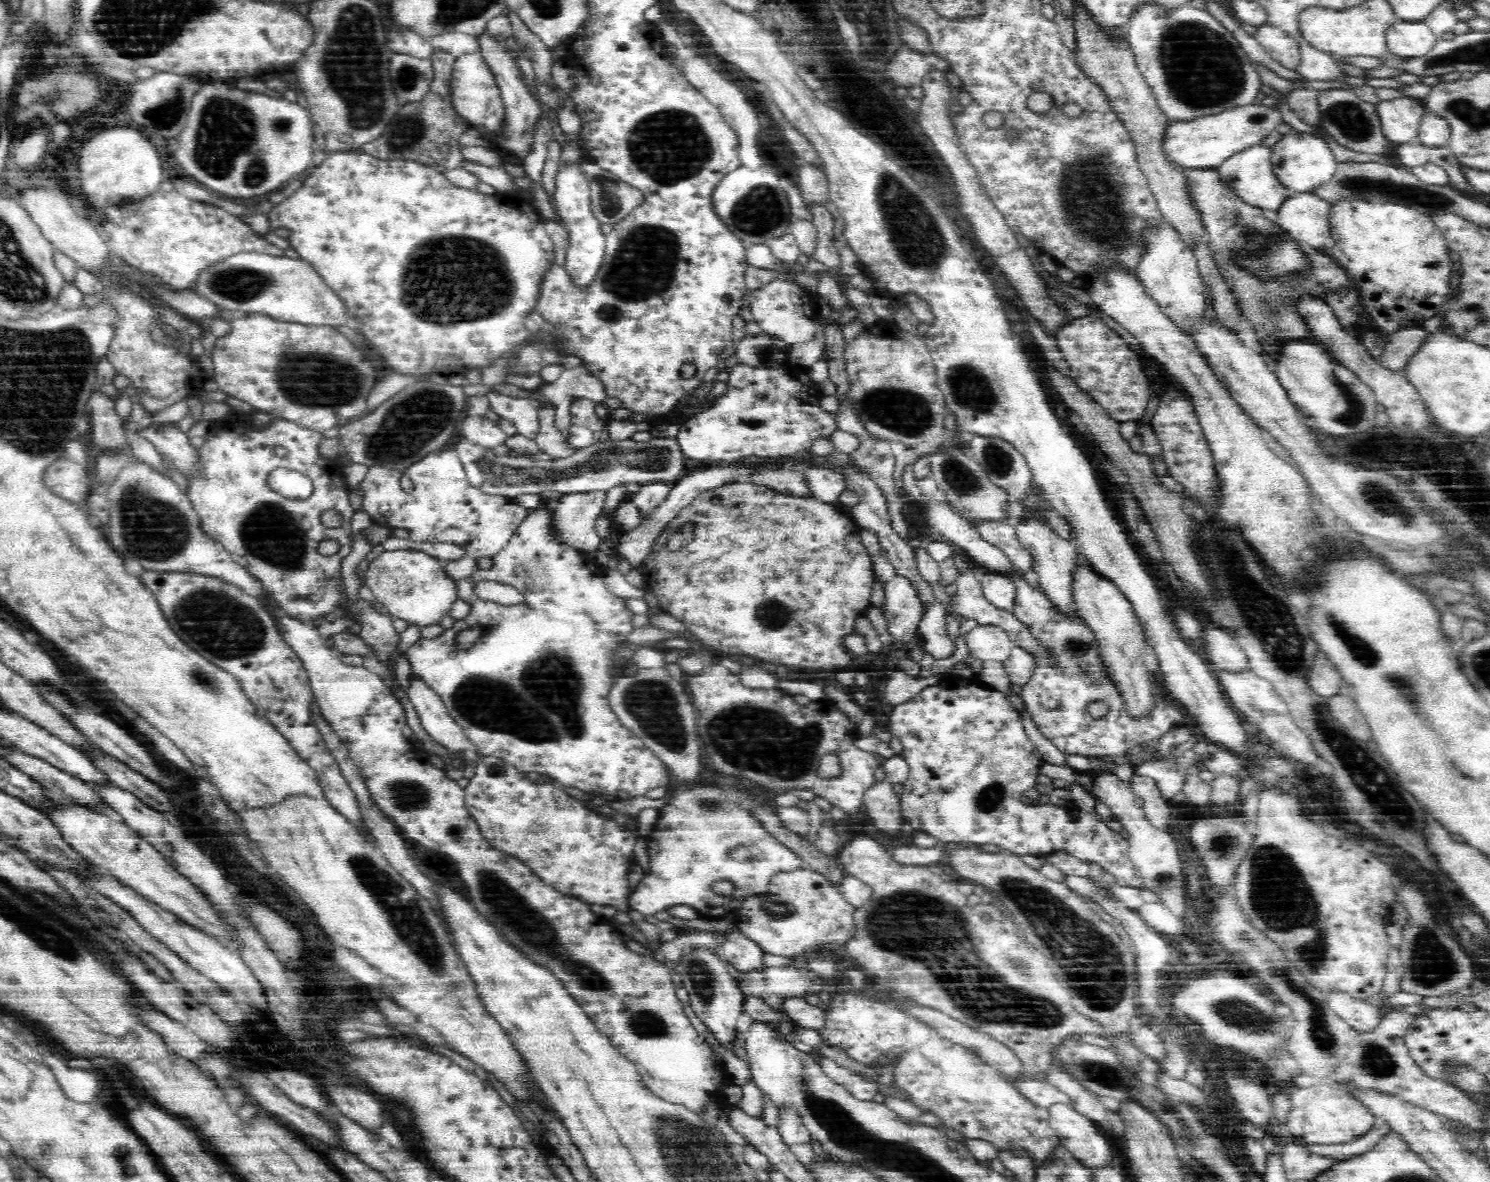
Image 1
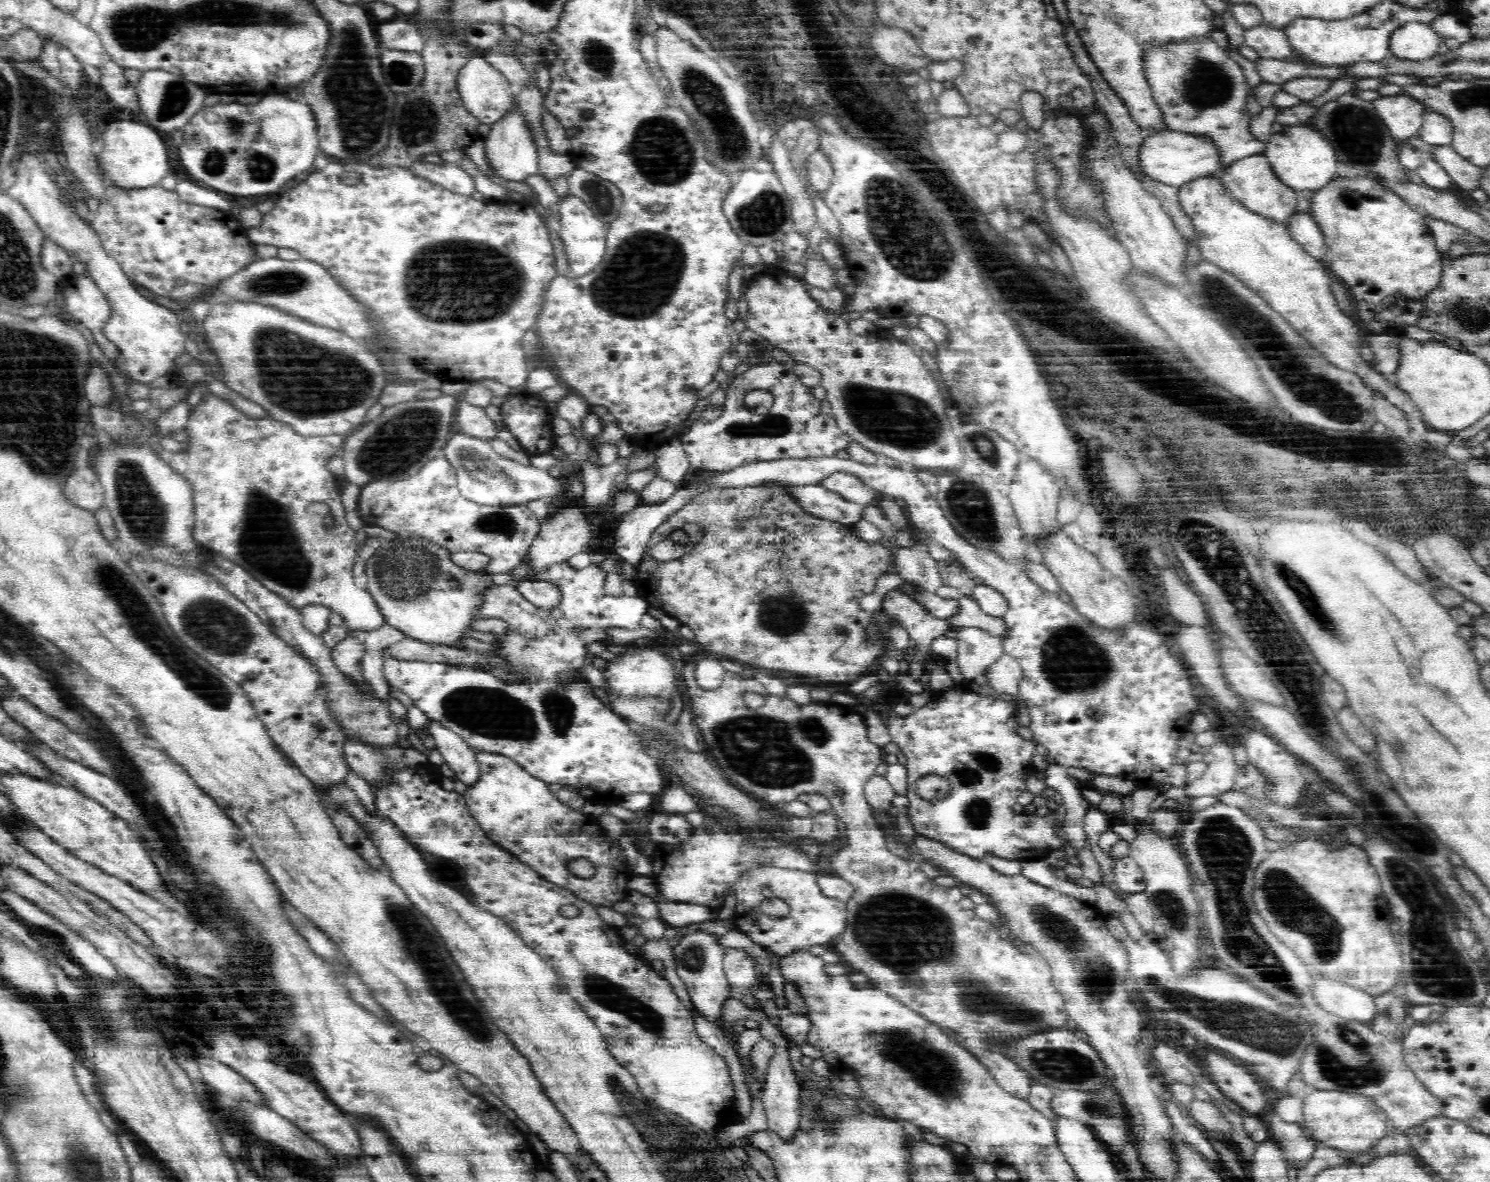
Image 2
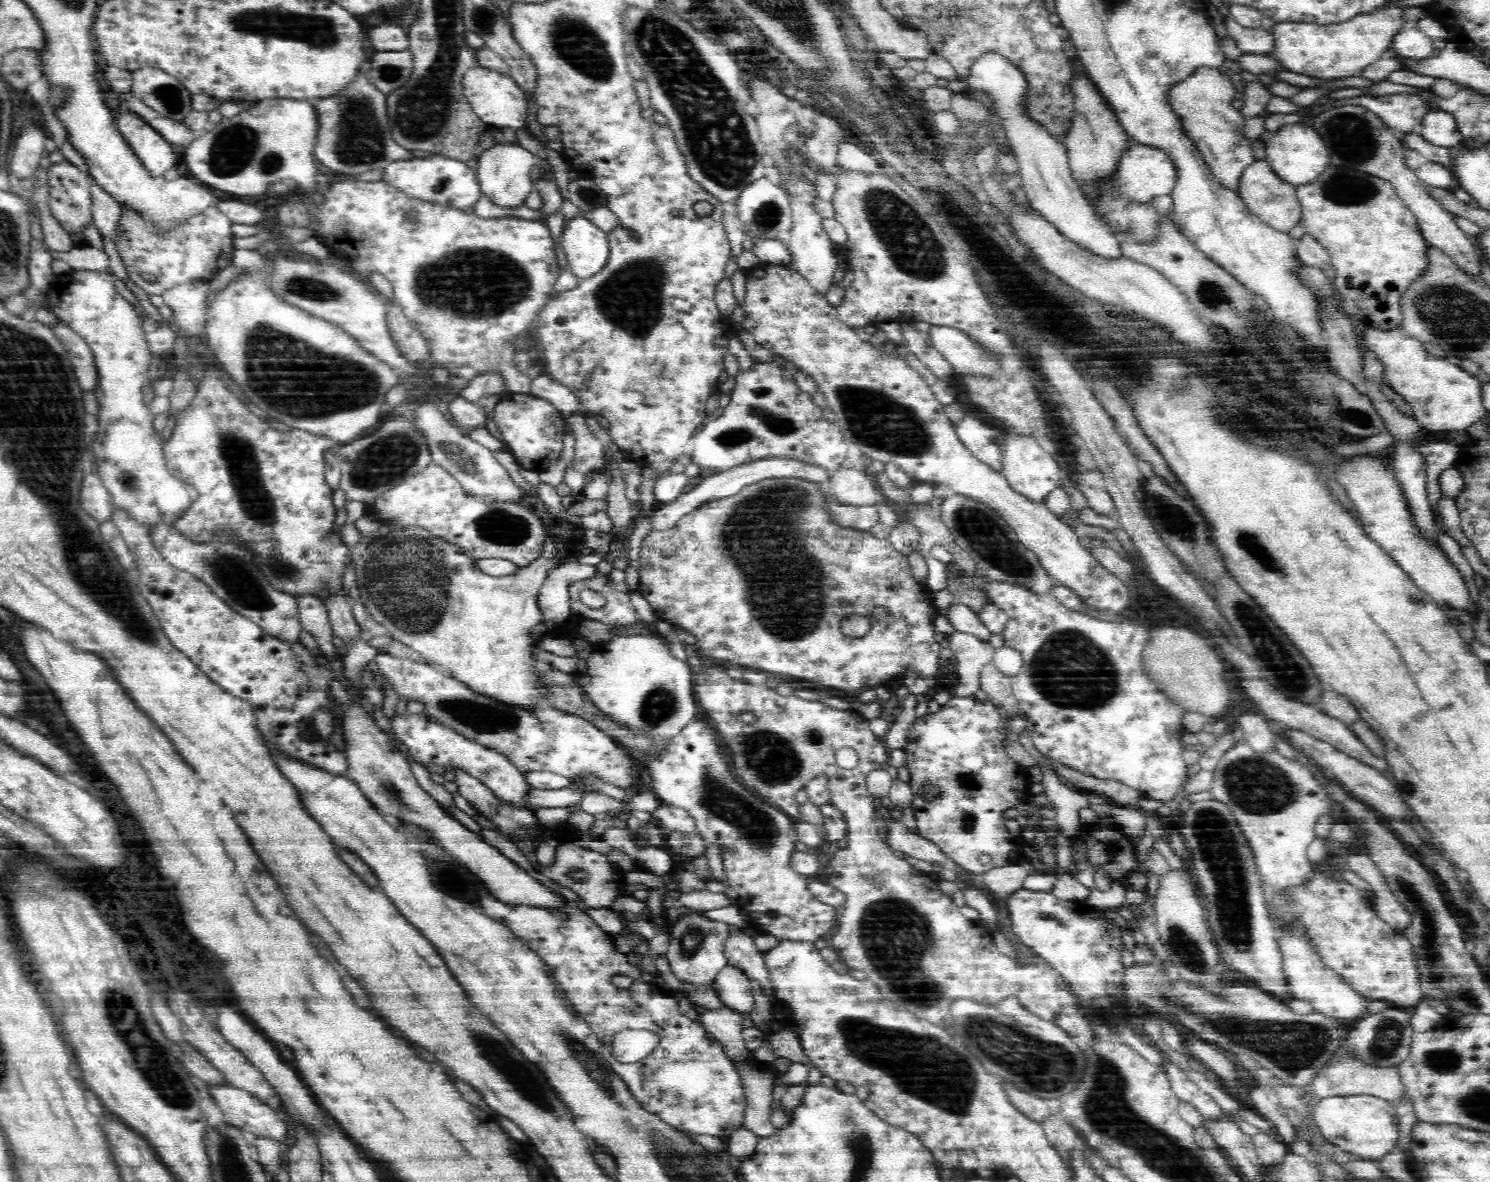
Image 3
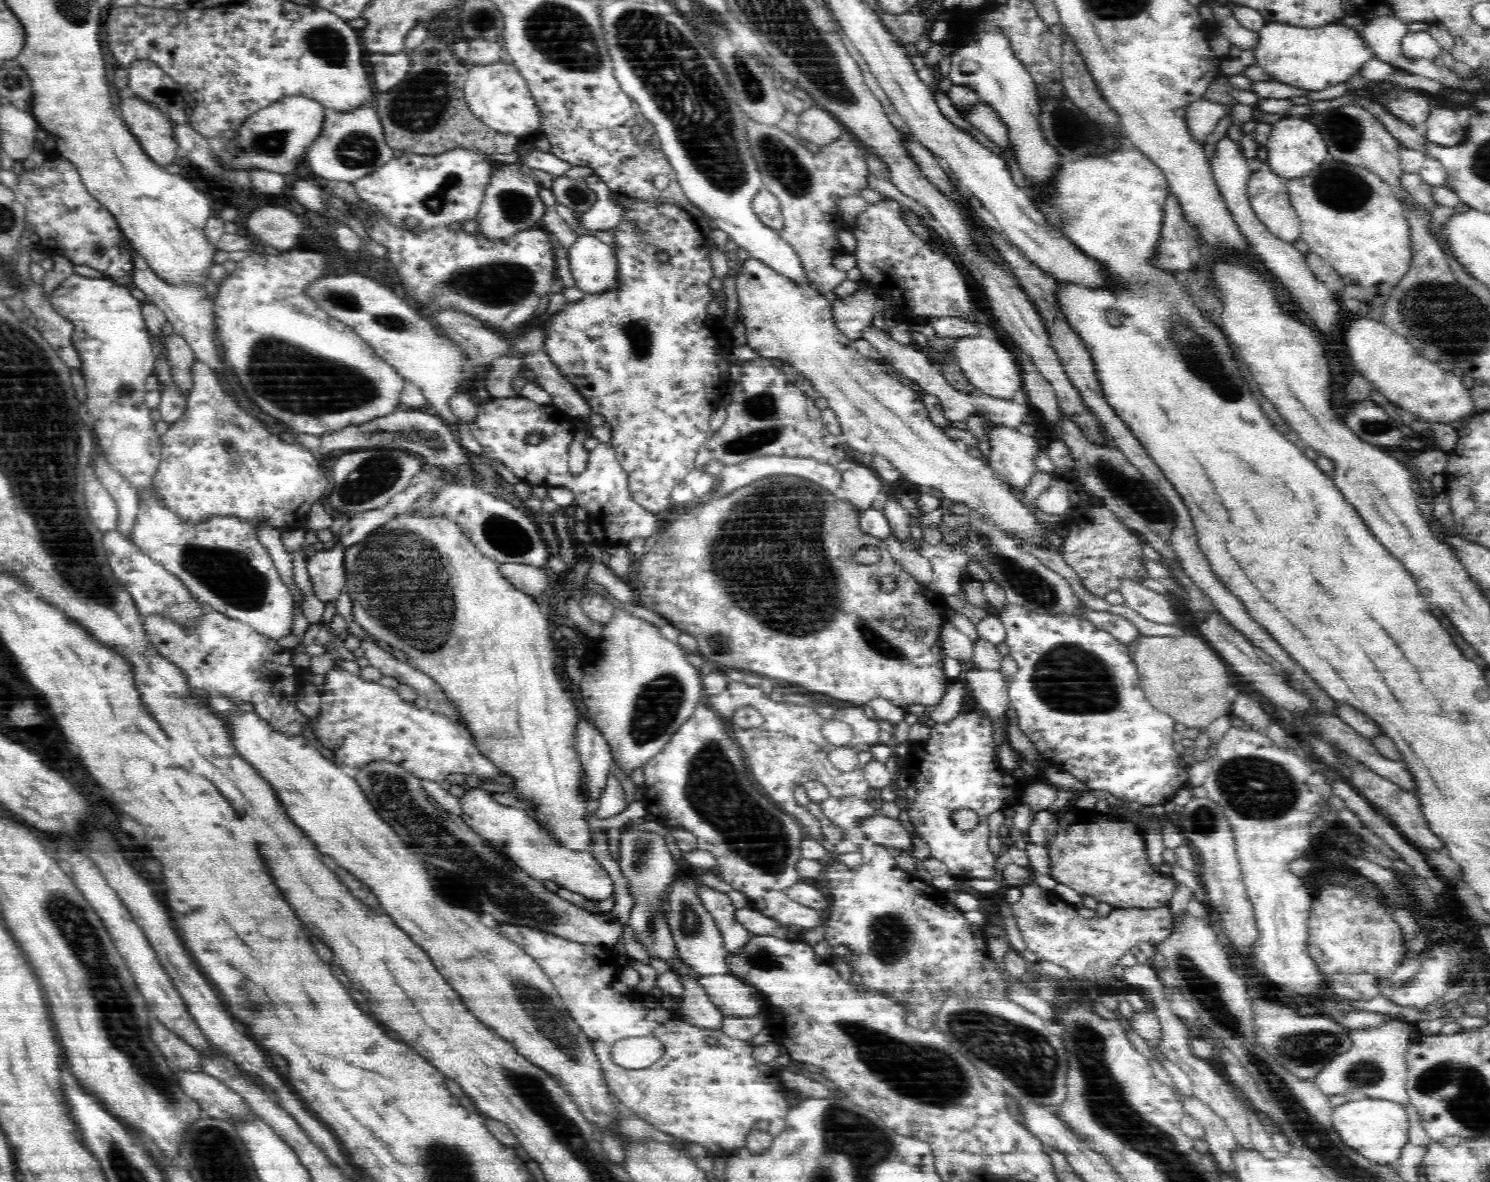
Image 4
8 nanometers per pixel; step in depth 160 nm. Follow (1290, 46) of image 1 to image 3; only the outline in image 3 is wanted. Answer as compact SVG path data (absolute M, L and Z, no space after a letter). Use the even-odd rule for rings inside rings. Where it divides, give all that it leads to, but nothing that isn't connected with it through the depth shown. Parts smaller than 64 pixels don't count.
M1230 16L1224 17L1228 37L1236 41L1236 45L1244 53L1270 54L1276 48L1275 34L1260 26L1259 28L1245 27L1238 24Z

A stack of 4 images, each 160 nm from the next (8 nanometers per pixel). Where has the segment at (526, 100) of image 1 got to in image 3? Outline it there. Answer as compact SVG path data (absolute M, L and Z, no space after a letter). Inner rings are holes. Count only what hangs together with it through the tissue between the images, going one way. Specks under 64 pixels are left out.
M497 143L477 158L477 176L481 194L504 208L526 206L526 198L534 191L534 172L544 165L544 160L534 156L515 143Z

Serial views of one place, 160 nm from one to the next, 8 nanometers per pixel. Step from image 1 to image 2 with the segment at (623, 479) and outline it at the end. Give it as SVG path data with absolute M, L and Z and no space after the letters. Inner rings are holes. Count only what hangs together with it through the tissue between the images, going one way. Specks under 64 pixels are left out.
M454 434L446 444L444 457L450 461L455 469L455 477L459 493L478 505L514 505L525 504L537 498L553 498L562 494L582 496L584 481L579 474L570 478L554 477L547 470L526 467L512 459L498 455L487 440L469 436L468 434ZM669 438L660 447L654 449L656 455L657 476L679 485L690 472L691 462L684 453L682 442L678 438Z

